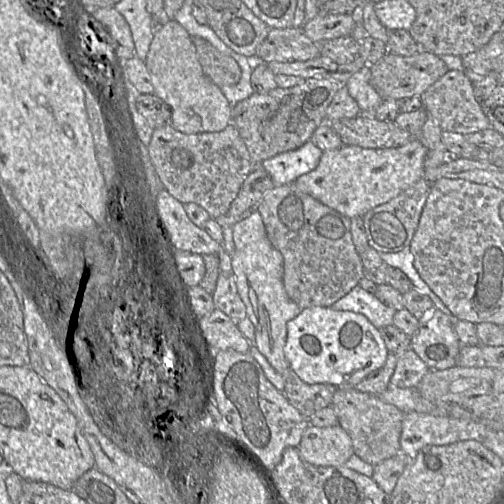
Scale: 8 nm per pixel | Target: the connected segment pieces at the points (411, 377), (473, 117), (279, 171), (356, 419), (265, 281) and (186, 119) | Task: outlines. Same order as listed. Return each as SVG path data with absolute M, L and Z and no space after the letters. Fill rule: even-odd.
M410 348L398 356L390 386L399 388L417 387L429 371L425 362Z
M448 70L423 93L423 104L425 111L431 113L442 131L466 135L491 127L474 96L472 82L465 70Z
M311 140L298 149L280 153L263 161L262 166L275 186L283 186L314 170L323 154Z
M338 387L331 403L338 424L350 436L354 453L363 461L377 465L399 452L404 413L396 406L384 402L376 394L361 392L354 387Z
M259 211L237 222L233 227L234 253L232 268L238 294L244 302L247 315L255 327L255 343L273 368L283 374L289 363L284 354L287 323L303 310L288 296L284 283L284 259L268 239Z
M170 19L155 31L145 64L154 94L171 107L171 125L185 134L219 132L232 122L232 106L221 89L203 72L192 37Z

